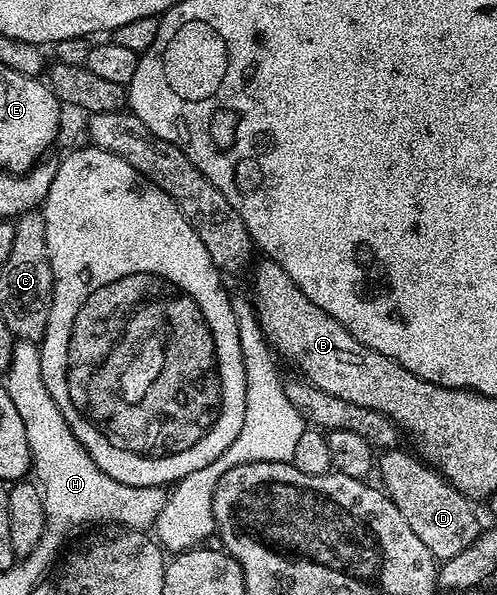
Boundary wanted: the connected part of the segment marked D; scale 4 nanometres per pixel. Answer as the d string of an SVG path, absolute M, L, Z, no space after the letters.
M403 448L382 451L377 458L378 481L397 512L405 516L405 524L413 528L415 535L421 539L421 544L429 548L432 556L437 560L455 557L473 544L481 531L481 524L475 519L475 510L471 507L474 506L472 499L465 497L458 488L414 453L411 454L406 454Z

